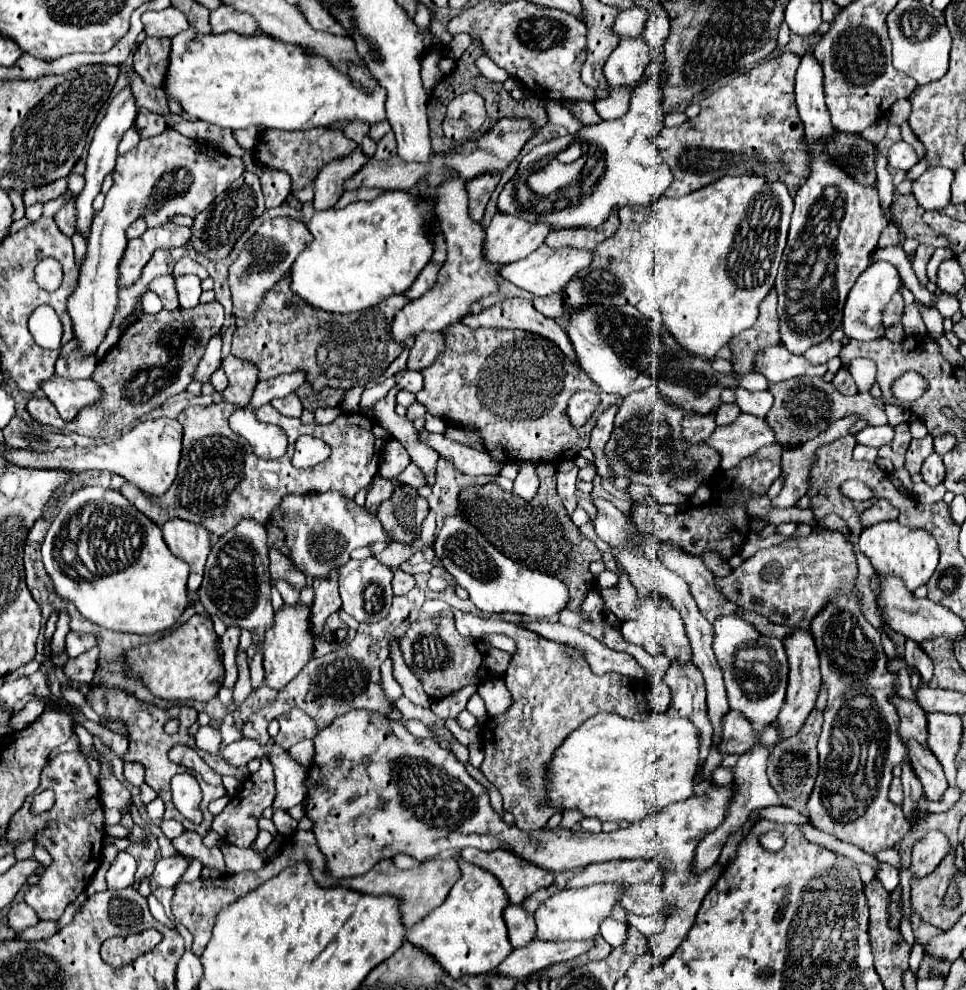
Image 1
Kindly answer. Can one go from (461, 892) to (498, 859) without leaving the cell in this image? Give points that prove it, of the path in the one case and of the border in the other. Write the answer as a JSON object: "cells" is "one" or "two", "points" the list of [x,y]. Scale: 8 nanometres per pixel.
{"cells":"two","points":[[460,852],[467,862],[479,868],[484,868],[497,877],[502,889],[505,889],[507,896],[509,896],[510,904]]}

